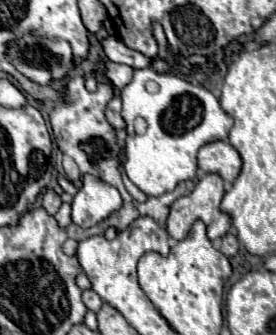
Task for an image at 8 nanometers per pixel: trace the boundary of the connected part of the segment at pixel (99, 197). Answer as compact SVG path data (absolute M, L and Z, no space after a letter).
M84 175L84 185L72 199L72 221L78 227L92 227L106 219L122 205L118 189L102 183L92 175Z

